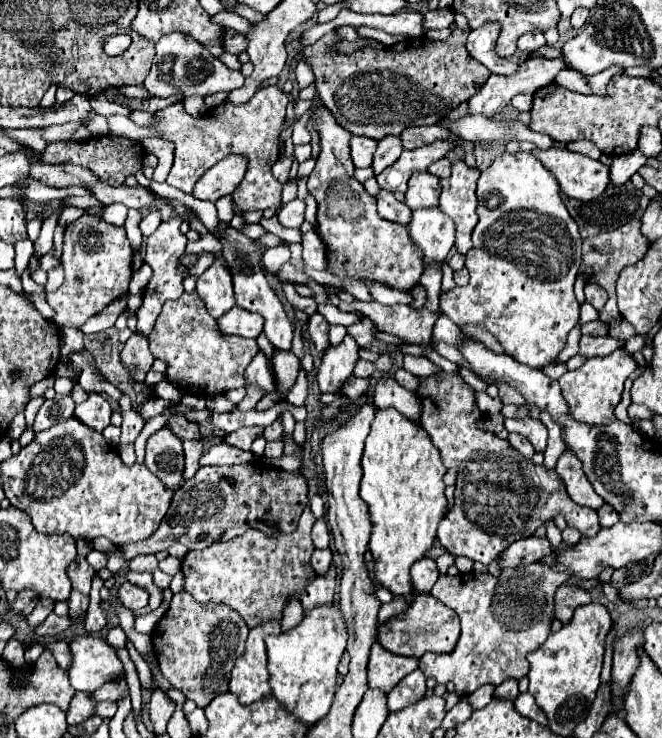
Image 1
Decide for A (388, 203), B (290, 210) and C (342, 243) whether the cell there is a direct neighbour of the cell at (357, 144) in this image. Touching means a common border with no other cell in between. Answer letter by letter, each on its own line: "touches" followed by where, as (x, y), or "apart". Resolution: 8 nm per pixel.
A: apart
B: apart
C: touches (349, 153)

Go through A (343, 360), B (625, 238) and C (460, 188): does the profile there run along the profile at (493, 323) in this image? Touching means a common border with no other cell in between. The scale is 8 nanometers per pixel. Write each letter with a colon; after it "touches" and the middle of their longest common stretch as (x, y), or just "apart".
A: apart
B: touches (580, 256)
C: touches (476, 213)

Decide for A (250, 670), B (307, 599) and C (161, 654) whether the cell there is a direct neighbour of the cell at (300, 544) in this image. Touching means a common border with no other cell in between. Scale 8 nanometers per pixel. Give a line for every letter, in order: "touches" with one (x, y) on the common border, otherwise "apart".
A: touches (257, 625)
B: touches (308, 584)
C: touches (220, 603)

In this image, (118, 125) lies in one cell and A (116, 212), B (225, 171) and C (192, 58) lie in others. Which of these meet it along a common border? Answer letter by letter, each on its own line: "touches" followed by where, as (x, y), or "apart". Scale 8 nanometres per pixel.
A: apart
B: apart
C: apart

